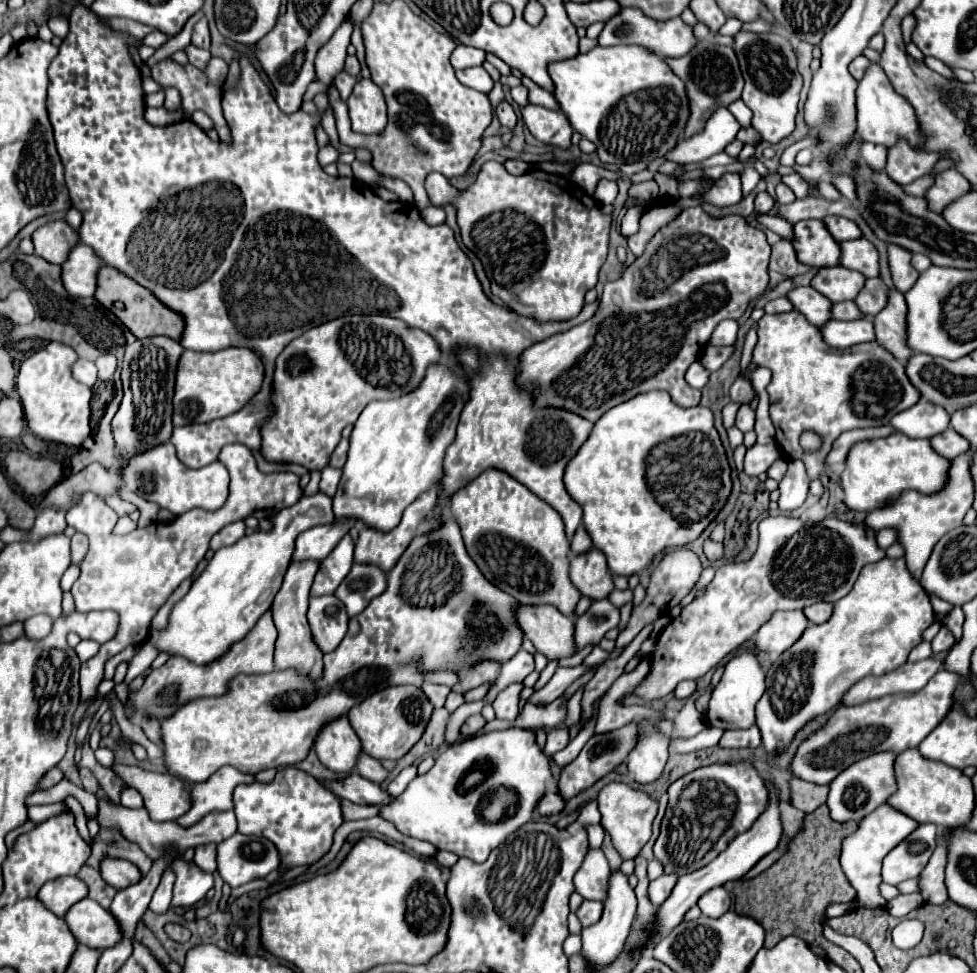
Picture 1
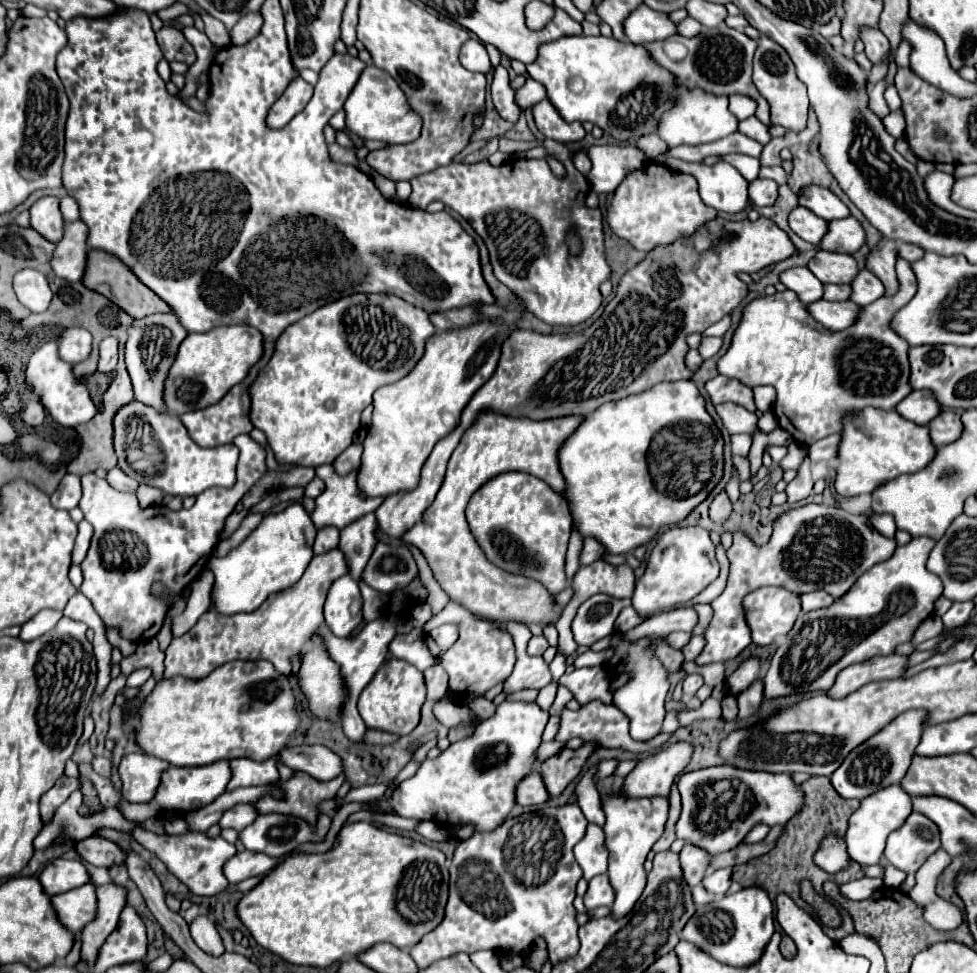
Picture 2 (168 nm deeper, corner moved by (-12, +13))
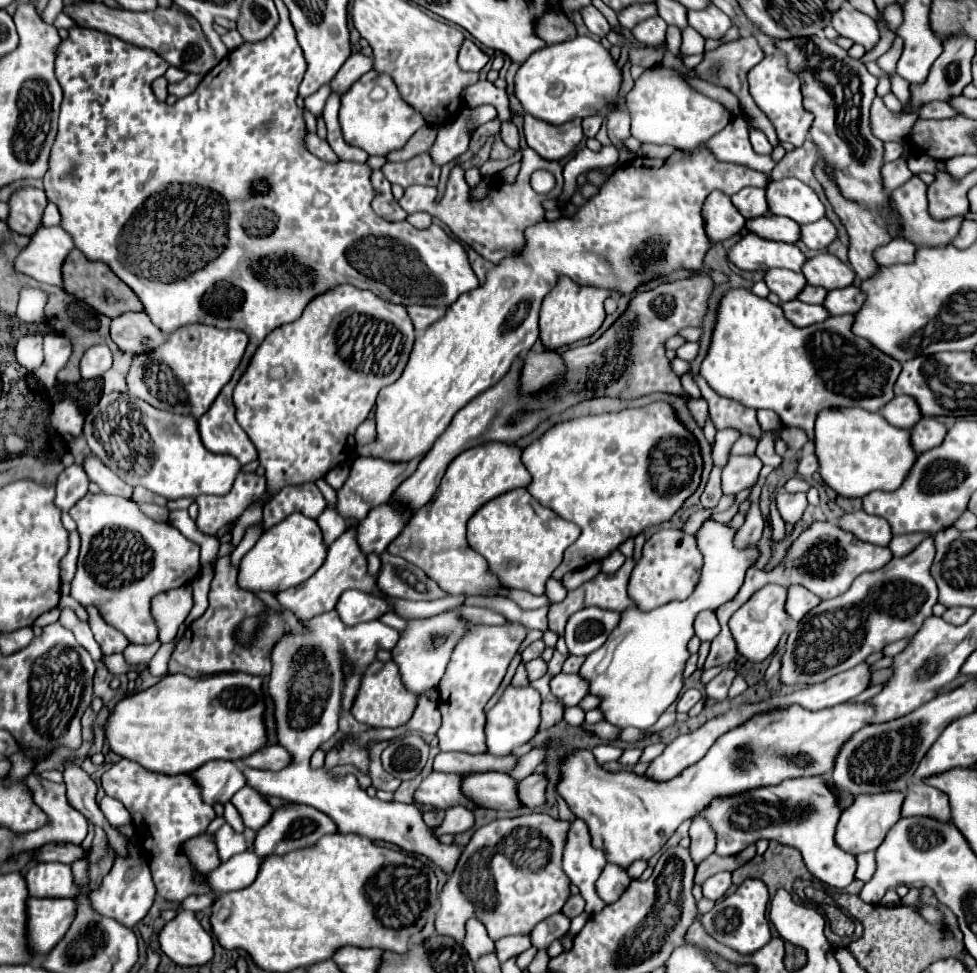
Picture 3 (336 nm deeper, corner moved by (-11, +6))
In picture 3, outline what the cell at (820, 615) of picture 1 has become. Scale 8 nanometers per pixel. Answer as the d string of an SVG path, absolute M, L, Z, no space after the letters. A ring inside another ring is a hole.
M790 585L788 587L788 599L786 599L786 605L784 607L786 607L786 613L794 621L800 621L818 603L820 603L820 597L816 597L808 589L804 589L800 585Z

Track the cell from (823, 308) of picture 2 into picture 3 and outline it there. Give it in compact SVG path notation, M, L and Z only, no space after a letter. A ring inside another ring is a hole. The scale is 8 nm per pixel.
M798 299L780 303L780 307L784 311L784 317L792 325L798 325L798 327L808 327L812 323L818 323L818 321L824 321L826 317L830 317L826 313L826 309L822 309L822 305L808 305L808 303L802 303Z

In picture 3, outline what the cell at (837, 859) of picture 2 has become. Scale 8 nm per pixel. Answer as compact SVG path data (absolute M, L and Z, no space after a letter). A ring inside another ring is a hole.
M798 777L786 779L778 787L752 789L750 793L740 793L738 797L726 797L726 801L716 801L702 813L714 825L718 843L718 855L736 855L758 839L774 839L782 845L794 847L802 853L808 871L830 887L844 889L852 883L856 871L854 855L838 849L834 843L834 829L842 809L838 805L838 793L834 783L826 777Z

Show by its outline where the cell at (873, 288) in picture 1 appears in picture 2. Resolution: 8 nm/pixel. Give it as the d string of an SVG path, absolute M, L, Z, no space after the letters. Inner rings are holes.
M865 268L859 272L859 276L851 286L853 286L851 300L859 306L867 306L885 294L883 282L875 274L871 274L871 270L865 270Z

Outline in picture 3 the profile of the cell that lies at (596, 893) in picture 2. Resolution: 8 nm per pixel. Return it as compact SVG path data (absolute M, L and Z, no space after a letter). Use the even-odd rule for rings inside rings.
M608 863L604 867L604 871L602 871L602 875L596 881L596 889L598 889L598 895L606 903L614 903L626 891L626 887L630 885L630 881L632 879L628 877L628 873L620 865Z

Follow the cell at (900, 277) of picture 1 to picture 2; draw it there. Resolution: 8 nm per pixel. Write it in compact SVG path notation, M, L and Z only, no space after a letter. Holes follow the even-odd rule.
M897 258L897 278L901 282L901 288L893 298L879 298L877 302L869 304L867 308L863 308L859 322L855 322L851 330L841 330L841 332L831 332L819 326L819 322L809 314L807 306L791 290L753 300L743 310L741 324L733 334L733 342L729 350L717 362L719 374L741 380L747 386L759 386L759 384L775 386L777 400L773 412L777 416L777 422L783 430L787 430L793 436L795 442L803 446L811 446L829 434L841 432L843 418L849 412L859 412L867 406L893 410L905 396L913 392L909 384L909 376L911 376L911 366L907 358L909 344L903 342L903 338L891 326L891 318L895 316L895 312L901 306L905 306L917 292L917 278L911 262Z

